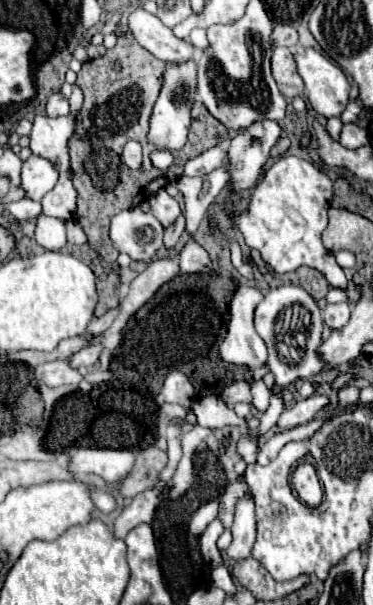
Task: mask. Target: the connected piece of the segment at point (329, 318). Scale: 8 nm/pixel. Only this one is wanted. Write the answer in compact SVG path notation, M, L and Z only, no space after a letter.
M329 303L323 309L323 319L329 329L341 329L349 321L349 315L351 315L349 303L337 303L337 305Z

